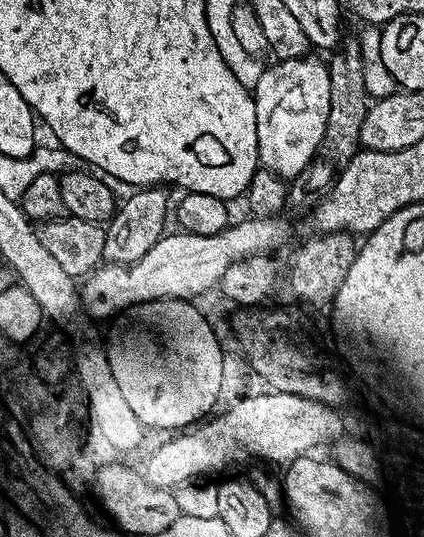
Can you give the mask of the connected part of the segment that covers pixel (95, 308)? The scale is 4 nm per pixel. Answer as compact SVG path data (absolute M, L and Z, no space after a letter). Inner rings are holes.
M253 215L252 220L240 220L229 223L221 232L198 233L187 230L169 231L161 236L142 258L131 262L104 262L92 269L82 280L82 308L92 317L93 321L101 322L115 312L123 313L133 306L163 298L196 298L207 288L216 288L222 274L235 262L253 254L264 254L272 248L284 235L288 228L275 215Z

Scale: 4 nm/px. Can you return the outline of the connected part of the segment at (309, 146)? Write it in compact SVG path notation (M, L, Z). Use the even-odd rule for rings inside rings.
M312 59L281 60L273 63L273 68L265 67L254 89L260 164L283 178L295 178L308 165L322 142L322 134L326 134L326 117L330 115L330 74L323 59Z

